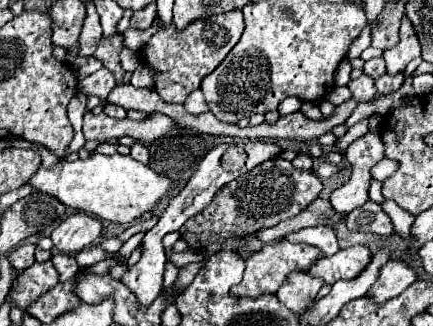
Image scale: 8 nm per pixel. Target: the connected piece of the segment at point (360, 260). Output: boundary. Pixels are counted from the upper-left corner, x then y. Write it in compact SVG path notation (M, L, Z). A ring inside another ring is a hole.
M365 245L341 249L331 257L321 257L311 269L309 275L323 279L333 285L339 279L355 279L371 261L371 251Z

